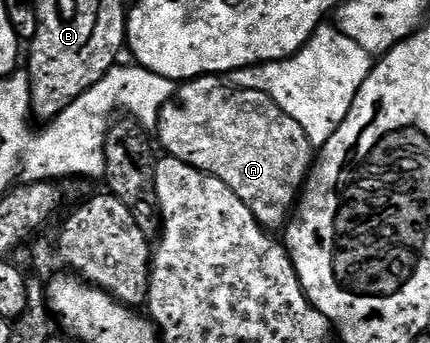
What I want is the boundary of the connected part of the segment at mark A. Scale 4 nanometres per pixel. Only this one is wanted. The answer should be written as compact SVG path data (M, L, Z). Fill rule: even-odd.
M216 76L194 78L191 82L177 85L172 99L162 108L154 134L158 142L160 137L167 157L180 158L186 164L222 180L222 184L226 184L226 188L230 188L230 192L250 208L258 224L269 232L279 231L287 223L314 161L314 148L298 120L286 116L270 96L243 90Z

